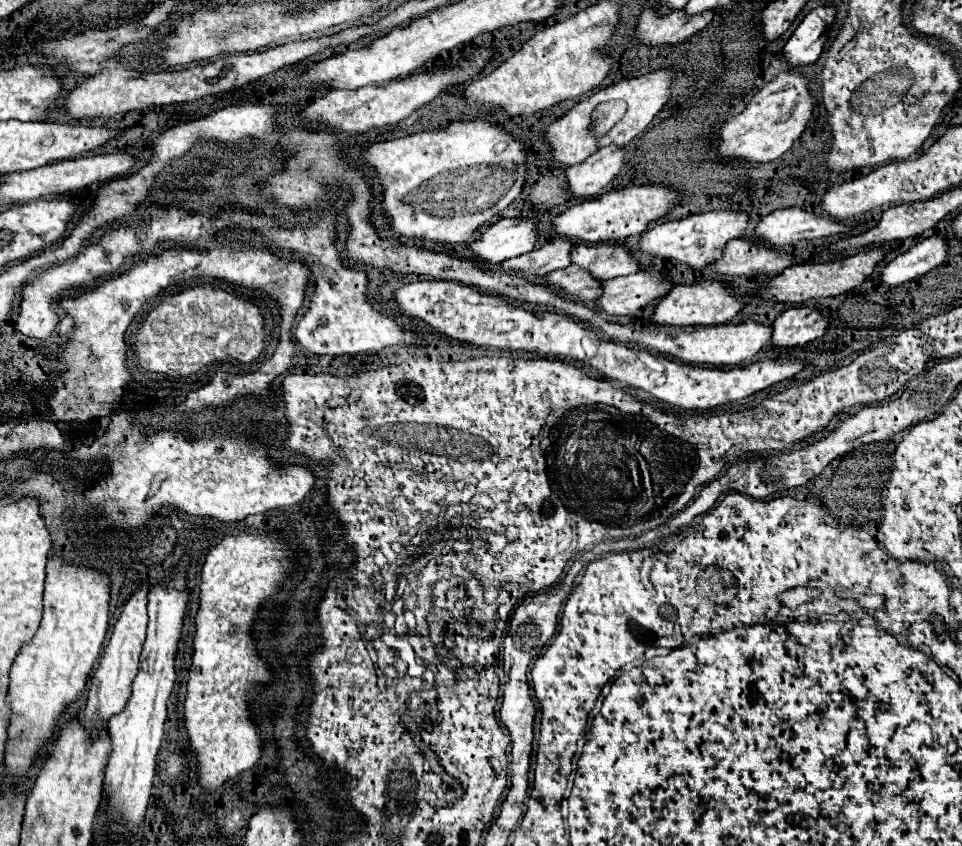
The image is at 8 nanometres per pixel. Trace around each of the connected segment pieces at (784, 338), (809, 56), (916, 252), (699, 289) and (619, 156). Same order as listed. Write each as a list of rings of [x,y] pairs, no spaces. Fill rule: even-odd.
[[[792,308],[772,324],[772,344],[778,348],[804,346],[826,332],[828,320],[814,308]]]
[[[820,6],[804,16],[782,50],[782,60],[792,68],[814,64],[824,48],[824,32],[834,22],[834,8]]]
[[[932,236],[924,242],[912,246],[910,250],[898,254],[894,260],[882,266],[880,282],[886,286],[900,286],[914,280],[946,260],[946,240],[944,236]]]
[[[700,282],[690,286],[674,286],[668,296],[664,296],[652,316],[650,324],[656,326],[678,326],[678,328],[698,328],[698,326],[712,326],[712,324],[724,324],[730,322],[736,312],[744,306],[744,300],[734,290],[726,288],[722,282]]]
[[[618,146],[598,148],[582,164],[566,168],[568,192],[574,198],[590,198],[598,194],[624,166],[624,150]]]

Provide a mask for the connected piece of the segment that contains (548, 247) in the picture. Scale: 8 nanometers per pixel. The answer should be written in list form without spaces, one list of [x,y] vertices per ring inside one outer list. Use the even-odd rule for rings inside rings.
[[[556,238],[552,242],[546,242],[540,248],[534,248],[532,252],[524,254],[524,256],[504,260],[500,264],[500,268],[508,270],[508,272],[524,274],[524,276],[544,276],[544,274],[548,274],[552,270],[570,266],[568,252],[570,252],[572,246],[574,244],[570,240]]]

